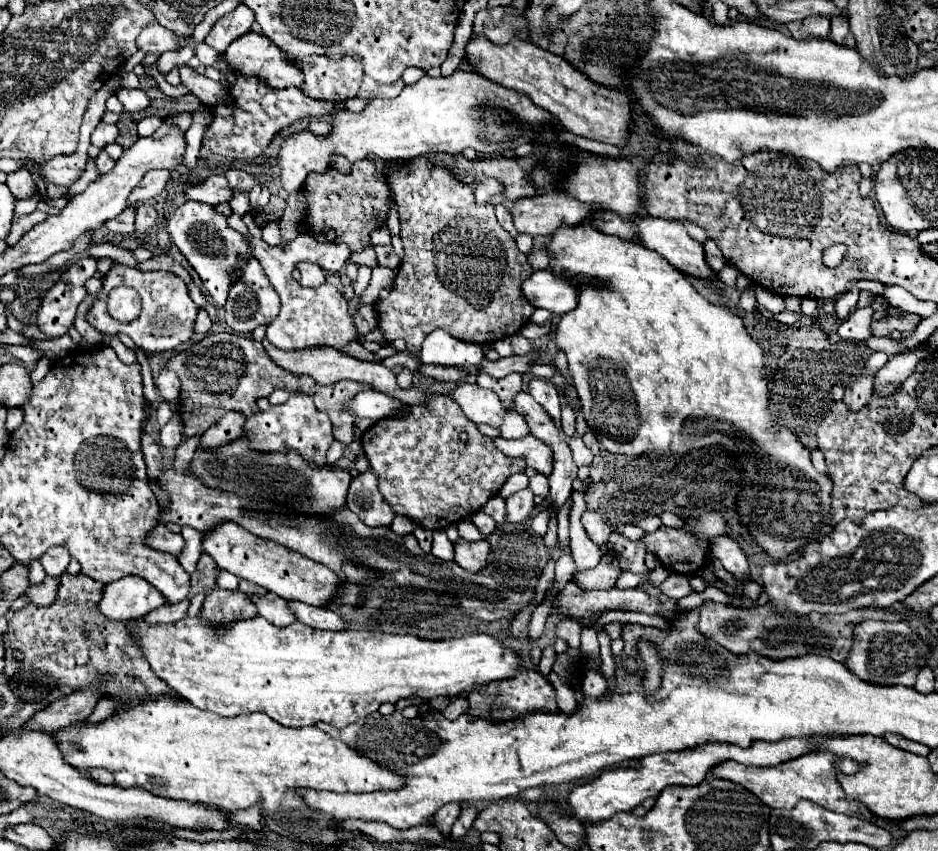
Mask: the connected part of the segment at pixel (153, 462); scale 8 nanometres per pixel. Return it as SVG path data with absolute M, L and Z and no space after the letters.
M147 432L141 438L141 452L147 464L147 474L151 474L151 480L153 480L153 474L161 472L161 450L153 440L153 436L149 436Z

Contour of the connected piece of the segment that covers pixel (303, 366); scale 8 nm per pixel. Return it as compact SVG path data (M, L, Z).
M267 338L263 340L263 348L265 352L269 354L269 358L281 366L283 370L289 370L291 374L297 374L297 376L311 376L317 384L333 384L333 382L339 382L339 380L355 380L355 382L369 382L375 386L375 390L379 392L385 392L385 394L391 394L399 400L403 400L405 404L419 404L423 402L429 392L423 388L423 386L413 386L409 390L401 390L397 386L397 380L395 380L395 374L385 368L383 364L373 364L373 362L363 362L363 360L357 360L349 354L343 356L343 352L339 350L333 350L333 348L307 348L307 350L277 350Z

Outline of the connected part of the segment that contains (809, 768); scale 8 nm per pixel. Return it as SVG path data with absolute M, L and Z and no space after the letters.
M813 752L813 754L805 754L801 758L789 760L785 764L773 766L773 768L753 768L753 766L741 766L737 762L721 762L717 766L717 770L713 770L711 774L749 788L769 808L793 810L793 806L799 800L811 800L831 812L843 812L847 816L861 816L863 820L871 822L873 812L867 806L861 806L861 802L849 798L837 780L837 772L839 774L855 774L857 770L861 770L859 762L853 762L849 758L833 758L833 754Z

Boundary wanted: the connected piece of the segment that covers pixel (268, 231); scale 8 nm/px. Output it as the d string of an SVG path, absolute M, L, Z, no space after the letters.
M270 221L262 229L262 239L269 246L279 246L281 244L281 232L279 232L279 224L275 221Z

